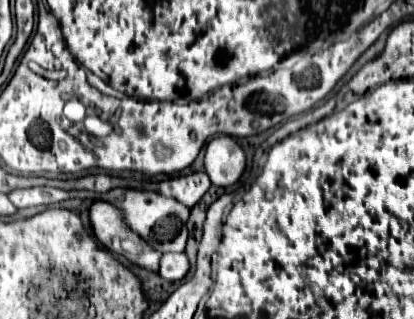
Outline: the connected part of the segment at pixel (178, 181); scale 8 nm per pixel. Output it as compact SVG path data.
M205 172L179 174L161 182L147 182L147 188L159 190L165 196L173 196L189 208L193 208L201 200L201 196L209 190L209 186L211 186L211 180L207 178Z

